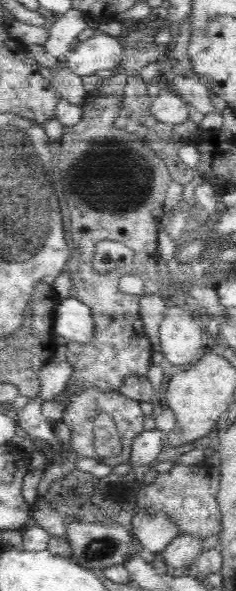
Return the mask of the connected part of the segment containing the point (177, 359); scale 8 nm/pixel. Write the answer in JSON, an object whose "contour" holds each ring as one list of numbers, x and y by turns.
{"contour":[[172,300,165,310,159,328,160,352,164,356,164,365,188,367,196,362,204,347,201,343,204,328,183,312]]}

